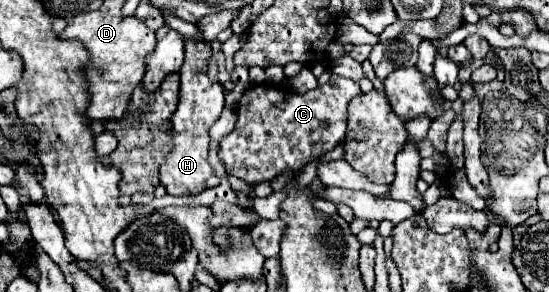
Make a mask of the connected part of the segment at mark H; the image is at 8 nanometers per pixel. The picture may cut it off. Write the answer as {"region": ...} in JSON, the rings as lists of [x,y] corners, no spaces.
{"region":[[[198,36],[196,40],[186,40],[186,60],[180,68],[180,104],[174,112],[174,128],[172,128],[172,150],[164,156],[164,164],[160,166],[160,184],[172,196],[190,196],[200,194],[208,186],[218,186],[220,178],[216,176],[214,168],[208,162],[210,152],[210,126],[220,118],[224,110],[224,88],[218,82],[208,78],[208,58],[212,48],[208,42],[202,42]]]}

